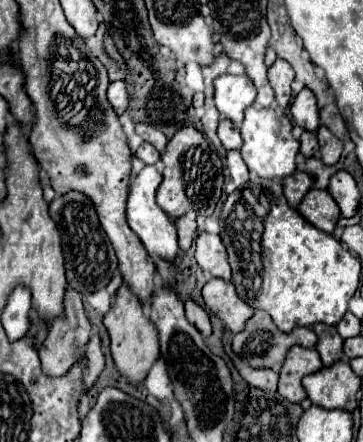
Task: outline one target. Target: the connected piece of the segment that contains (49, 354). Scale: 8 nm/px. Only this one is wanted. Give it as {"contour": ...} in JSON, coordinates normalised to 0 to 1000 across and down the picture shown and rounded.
{"contour":[[[182,654],[176,667],[176,713],[154,717],[138,731],[138,749],[132,762],[110,790],[110,817],[116,817],[116,839],[132,853],[171,853],[182,848],[226,808],[231,808],[231,785],[248,771],[248,726],[231,708],[231,690],[226,690],[226,672],[220,663],[209,663],[204,654]]]}

